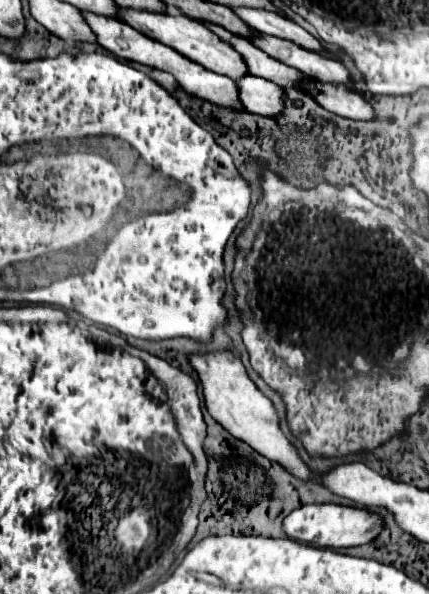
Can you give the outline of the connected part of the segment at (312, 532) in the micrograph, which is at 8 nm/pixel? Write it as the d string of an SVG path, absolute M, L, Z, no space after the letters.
M309 504L293 510L283 520L283 530L289 538L313 544L319 548L347 548L347 546L363 546L373 542L383 530L383 518L377 512L341 504Z

